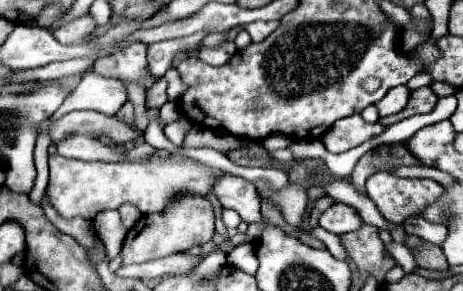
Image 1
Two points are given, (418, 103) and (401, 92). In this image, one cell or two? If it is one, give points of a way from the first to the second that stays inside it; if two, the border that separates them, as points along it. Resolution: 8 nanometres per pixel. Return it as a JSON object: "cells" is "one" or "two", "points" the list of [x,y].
{"cells":"two","points":[[379,118],[384,118],[402,111],[402,109],[404,109],[404,107],[406,107],[406,105],[408,104],[408,99],[410,98],[411,92]]}

